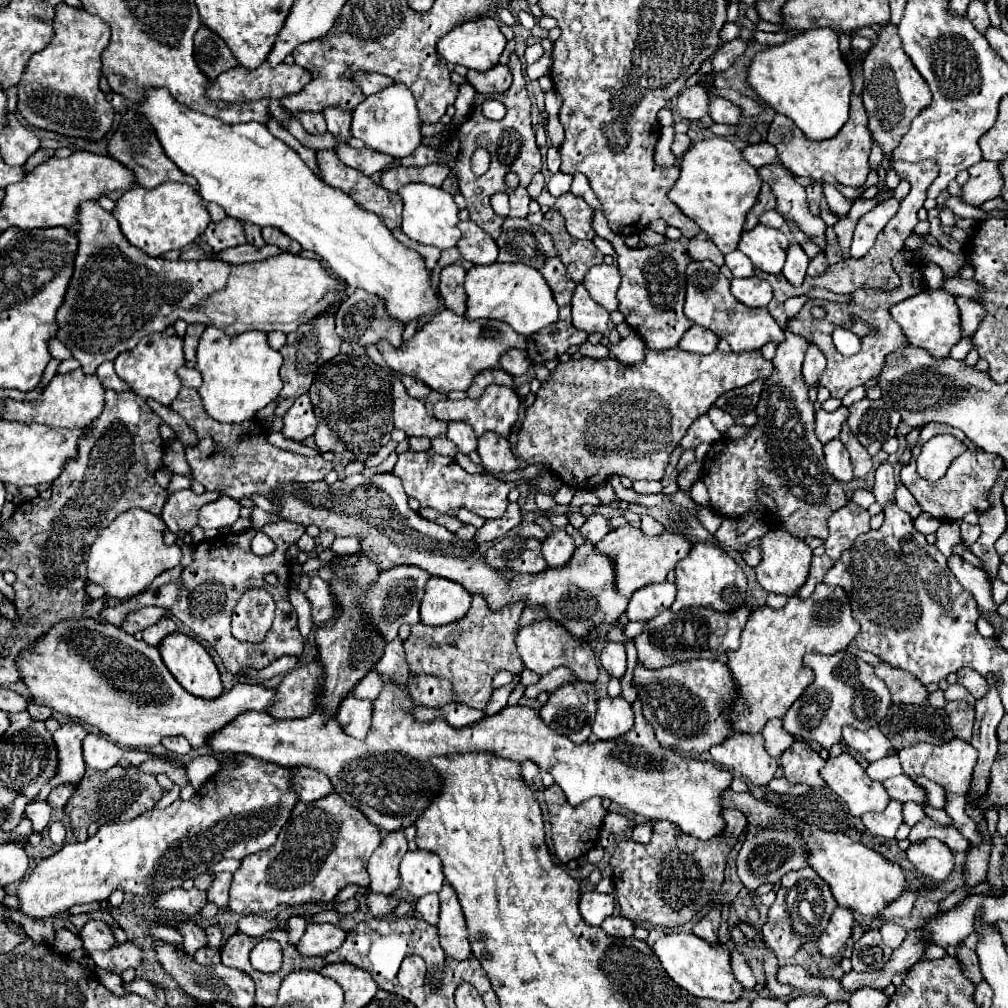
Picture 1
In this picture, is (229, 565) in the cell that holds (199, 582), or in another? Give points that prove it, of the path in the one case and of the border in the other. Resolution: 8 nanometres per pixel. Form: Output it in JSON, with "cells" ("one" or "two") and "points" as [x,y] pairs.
{"cells":"one","points":[[213,571]]}

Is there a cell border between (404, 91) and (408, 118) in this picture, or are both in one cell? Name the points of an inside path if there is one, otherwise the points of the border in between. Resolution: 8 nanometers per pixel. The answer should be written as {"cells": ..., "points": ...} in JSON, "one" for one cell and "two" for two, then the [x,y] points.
{"cells":"one","points":[[408,105]]}

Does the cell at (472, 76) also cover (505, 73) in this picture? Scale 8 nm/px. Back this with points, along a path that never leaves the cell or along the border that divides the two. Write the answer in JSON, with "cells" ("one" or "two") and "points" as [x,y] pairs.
{"cells":"one","points":[[489,80]]}

